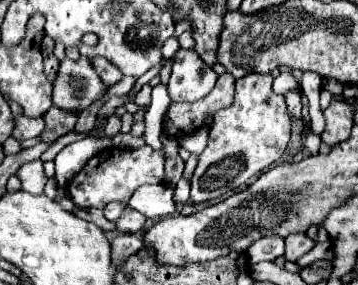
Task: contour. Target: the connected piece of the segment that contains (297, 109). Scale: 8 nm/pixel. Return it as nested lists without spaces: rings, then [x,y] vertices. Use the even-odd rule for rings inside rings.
[[[287,92],[285,94],[285,100],[287,100],[287,108],[289,108],[289,112],[295,116],[295,118],[301,118],[301,98],[299,98],[299,94],[295,94],[295,92]]]

